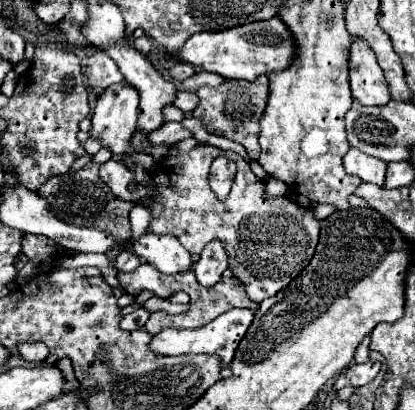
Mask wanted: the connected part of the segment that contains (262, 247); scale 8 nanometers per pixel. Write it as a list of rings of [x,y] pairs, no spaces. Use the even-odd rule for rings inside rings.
[[[194,147],[190,153],[178,153],[172,151],[166,157],[162,157],[160,161],[154,163],[152,167],[152,189],[148,185],[138,185],[138,189],[134,193],[128,191],[128,185],[134,179],[134,173],[118,163],[118,161],[106,161],[100,165],[100,179],[110,187],[112,195],[130,203],[144,203],[144,201],[152,201],[152,219],[148,225],[148,233],[170,233],[174,237],[178,237],[178,241],[188,249],[190,253],[201,253],[205,245],[218,239],[222,241],[226,253],[228,253],[228,267],[232,269],[234,277],[244,283],[246,287],[246,295],[250,297],[250,301],[260,303],[266,297],[276,295],[280,289],[284,289],[312,259],[314,249],[318,245],[318,237],[320,237],[320,221],[314,219],[312,209],[300,207],[298,203],[294,203],[288,197],[266,197],[264,195],[264,181],[260,181],[250,165],[234,151],[222,151],[218,147]],[[218,155],[226,155],[230,159],[234,159],[234,163],[238,165],[238,173],[234,179],[234,185],[230,189],[230,195],[224,201],[218,201],[214,197],[214,193],[208,185],[208,171],[204,171],[204,167],[212,165],[212,159],[216,159]]]

